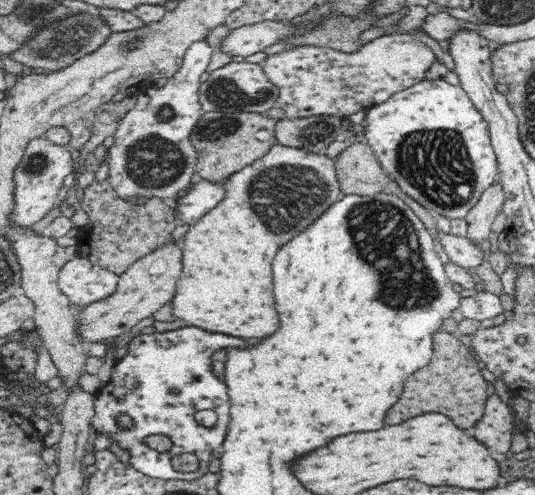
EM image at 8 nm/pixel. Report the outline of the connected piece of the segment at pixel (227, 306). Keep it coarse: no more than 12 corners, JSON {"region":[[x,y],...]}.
{"region":[[275,144],[222,182],[180,247],[172,313],[279,325],[271,263],[343,193],[324,153]]}

